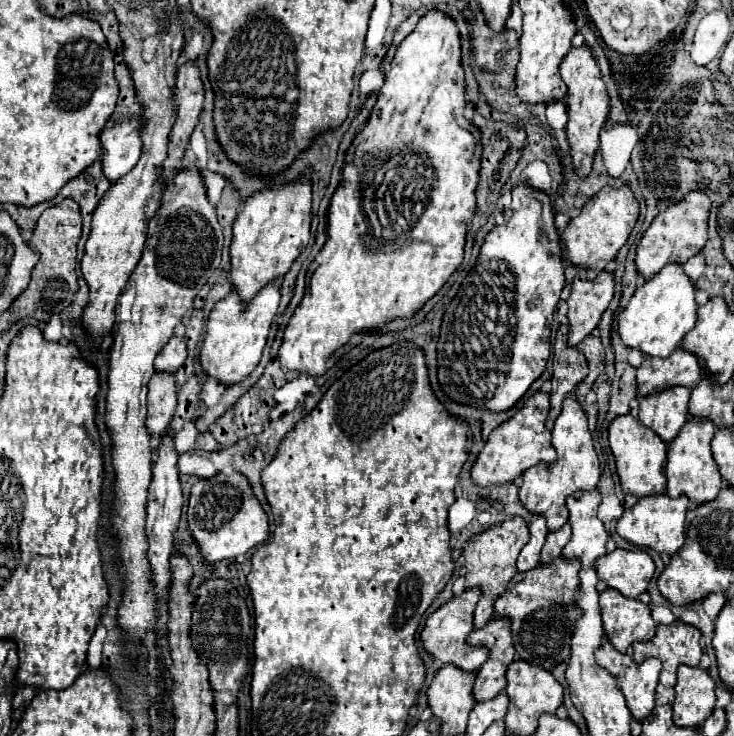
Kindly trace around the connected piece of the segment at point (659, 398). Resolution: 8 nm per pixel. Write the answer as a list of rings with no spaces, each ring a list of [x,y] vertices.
[[[673,386],[661,394],[641,398],[639,422],[661,436],[663,442],[671,442],[687,422],[689,394],[685,386]]]

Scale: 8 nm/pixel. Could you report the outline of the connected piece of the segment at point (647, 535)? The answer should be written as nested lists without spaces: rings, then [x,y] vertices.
[[[651,496],[641,498],[633,508],[625,510],[625,514],[617,522],[617,534],[641,548],[651,548],[659,554],[673,556],[677,550],[681,550],[685,542],[685,514],[689,510],[687,500],[669,500],[669,496]]]

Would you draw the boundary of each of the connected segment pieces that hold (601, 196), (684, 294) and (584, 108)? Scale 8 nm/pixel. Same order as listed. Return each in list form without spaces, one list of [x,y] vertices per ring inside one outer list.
[[[605,186],[599,190],[581,210],[579,216],[575,216],[567,228],[561,234],[561,246],[565,248],[565,260],[577,268],[587,270],[603,270],[607,262],[611,262],[619,248],[627,242],[633,226],[639,218],[639,202],[635,200],[629,186],[623,188],[611,188]]]
[[[669,264],[635,290],[629,304],[619,314],[619,336],[627,348],[637,348],[647,356],[667,358],[679,346],[681,338],[695,326],[695,318],[695,286],[685,276],[681,264]]]
[[[587,46],[581,48],[571,48],[569,54],[565,56],[565,60],[561,62],[561,78],[567,84],[567,140],[571,146],[571,160],[573,160],[573,168],[577,172],[579,178],[587,178],[593,166],[593,156],[599,148],[599,130],[607,120],[607,112],[609,112],[609,96],[605,90],[605,84],[601,80],[601,72],[599,66],[591,54],[591,50]]]

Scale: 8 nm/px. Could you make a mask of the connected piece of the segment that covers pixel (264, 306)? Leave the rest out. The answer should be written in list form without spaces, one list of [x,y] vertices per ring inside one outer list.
[[[269,284],[269,288],[263,288],[253,298],[253,304],[245,308],[245,312],[241,312],[241,306],[237,304],[237,296],[233,296],[233,292],[229,292],[227,298],[223,298],[221,302],[213,306],[209,320],[207,320],[205,340],[199,352],[201,368],[207,376],[215,378],[223,386],[233,386],[233,384],[239,384],[243,378],[247,378],[255,370],[255,366],[261,360],[263,346],[267,342],[269,326],[275,318],[279,298],[281,298],[279,286]]]

